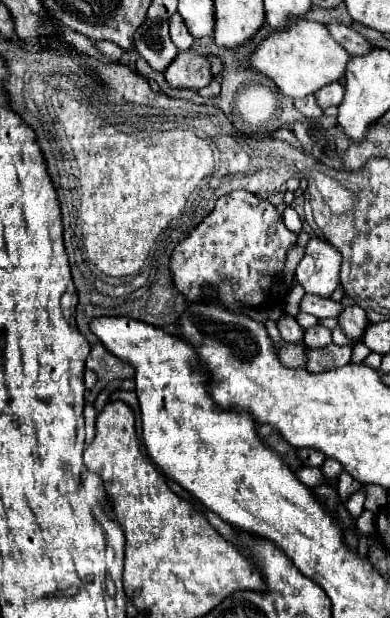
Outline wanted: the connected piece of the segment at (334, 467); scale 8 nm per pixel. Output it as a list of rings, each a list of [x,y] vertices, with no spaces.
[[[326,458],[324,466],[322,466],[322,474],[324,474],[324,478],[334,486],[336,480],[338,480],[338,476],[340,476],[340,462],[336,462],[336,460],[332,460],[332,458]]]

